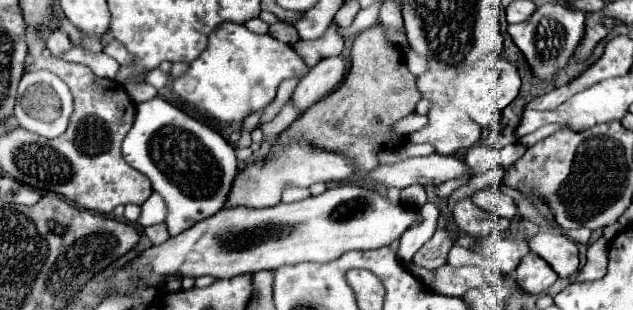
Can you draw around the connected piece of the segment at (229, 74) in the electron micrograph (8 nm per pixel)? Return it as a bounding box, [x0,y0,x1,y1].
[172,23,308,123]

